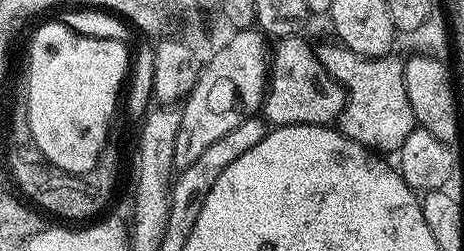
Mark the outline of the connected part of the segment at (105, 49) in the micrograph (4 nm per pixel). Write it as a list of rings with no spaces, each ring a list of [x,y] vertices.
[[[57,19],[50,25],[39,26],[33,35],[27,41],[33,47],[33,69],[29,73],[27,91],[27,111],[33,124],[32,144],[37,145],[38,151],[45,156],[42,158],[54,169],[79,174],[91,171],[107,145],[105,136],[109,133],[109,120],[117,109],[117,96],[122,96],[131,69],[131,49],[124,41],[85,37]]]

